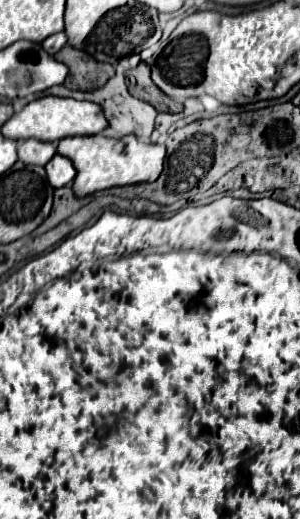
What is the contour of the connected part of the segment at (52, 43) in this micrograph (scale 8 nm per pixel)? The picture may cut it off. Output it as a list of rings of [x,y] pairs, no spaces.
[[[55,33],[49,39],[45,39],[41,45],[49,55],[55,55],[63,45],[67,45],[67,35],[65,33]]]

